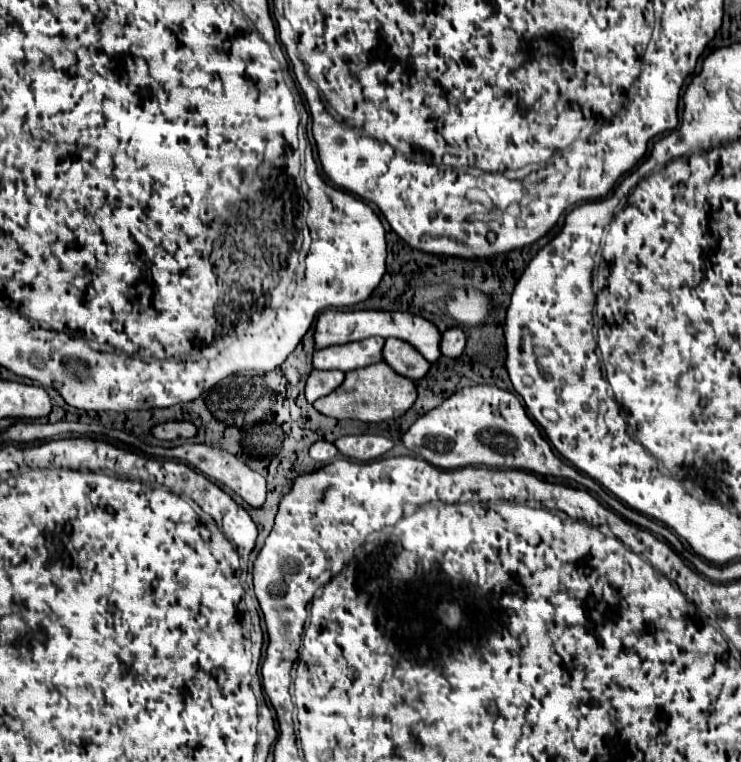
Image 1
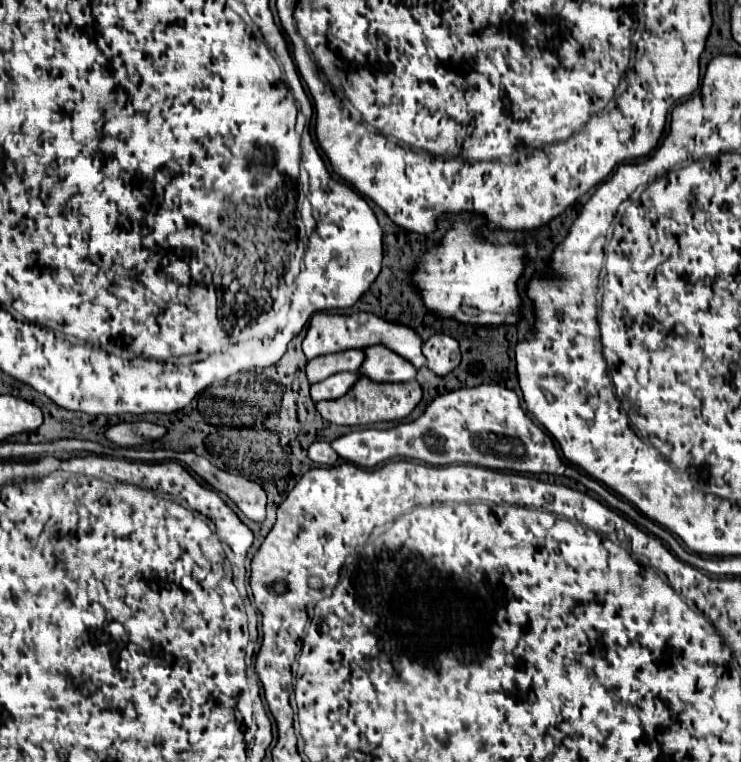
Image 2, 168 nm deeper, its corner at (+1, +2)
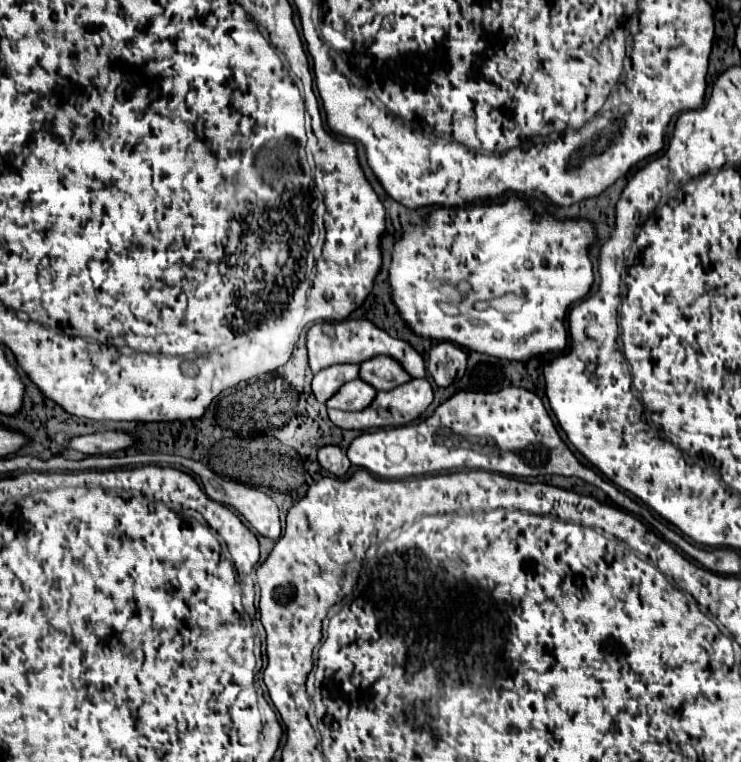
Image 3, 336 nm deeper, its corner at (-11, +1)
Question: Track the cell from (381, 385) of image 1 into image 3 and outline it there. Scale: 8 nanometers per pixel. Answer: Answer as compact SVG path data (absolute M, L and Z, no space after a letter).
M426 378L420 380L410 380L392 392L378 392L374 402L360 410L360 412L342 412L342 410L328 410L330 420L340 426L340 428L354 428L354 430L368 430L368 428L378 428L378 426L404 426L420 418L426 408L432 404L432 386Z

